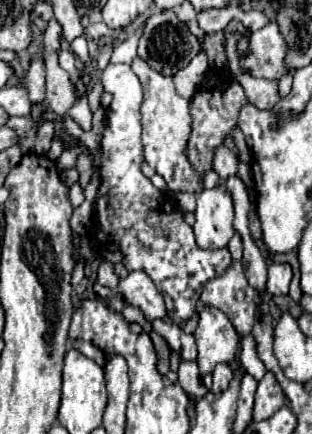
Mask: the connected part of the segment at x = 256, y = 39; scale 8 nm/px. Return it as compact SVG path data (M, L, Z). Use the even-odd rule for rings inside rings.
M270 22L262 30L248 32L248 44L248 52L240 56L240 66L246 72L268 80L278 80L288 72L284 64L286 42L274 22Z

